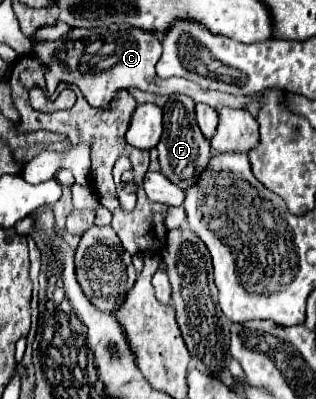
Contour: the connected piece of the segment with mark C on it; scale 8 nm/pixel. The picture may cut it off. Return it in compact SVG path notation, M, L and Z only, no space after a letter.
M110 24L108 28L74 28L66 36L62 36L56 42L38 42L32 48L32 54L48 66L46 72L46 86L48 92L54 92L58 82L76 84L84 98L94 106L104 106L112 100L114 92L120 88L136 86L144 92L154 94L190 94L196 102L204 102L216 110L220 108L246 108L250 102L260 102L262 92L256 92L252 96L230 96L222 92L210 92L202 90L198 84L181 77L170 79L158 78L154 66L162 54L162 46L158 42L158 36L154 30L142 30L136 26L122 26L122 24Z

